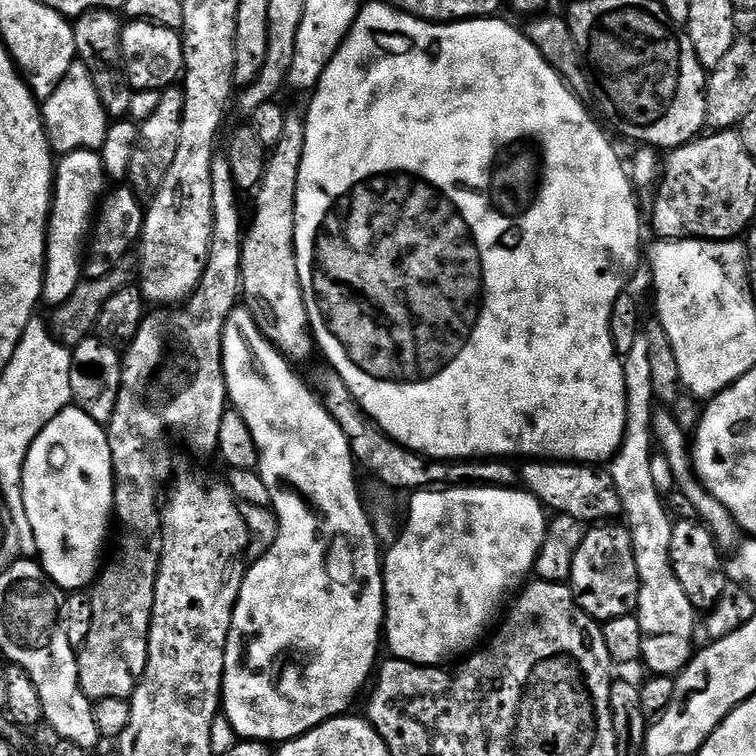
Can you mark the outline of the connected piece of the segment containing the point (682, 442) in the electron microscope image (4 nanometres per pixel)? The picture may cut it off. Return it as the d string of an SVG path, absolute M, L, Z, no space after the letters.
M666 406L656 407L654 416L651 418L651 426L653 439L659 446L661 455L667 458L667 462L670 463L677 491L684 494L694 505L697 519L707 525L720 550L724 552L735 551L742 542L742 529L734 518L734 514L730 514L730 510L726 510L726 506L722 506L722 502L718 502L696 474L695 464L692 462L690 440L689 437L688 440L686 438L687 431L678 426L671 409Z

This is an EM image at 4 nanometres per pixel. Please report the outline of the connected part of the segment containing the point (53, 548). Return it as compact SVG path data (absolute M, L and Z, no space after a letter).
M69 406L62 410L62 414L58 414L58 418L54 418L46 426L46 430L42 430L42 434L38 434L38 438L34 438L34 442L30 446L30 450L26 454L26 466L22 474L22 498L26 506L26 518L30 520L30 530L37 542L38 563L44 569L44 573L52 579L59 588L64 589L65 593L71 594L87 589L89 585L95 581L101 567L102 559L100 555L104 552L104 543L108 540L108 527L114 524L114 486L116 479L114 478L114 470L116 467L112 464L112 455L110 454L110 442L108 441L108 433L105 425L94 422L94 418L90 418L90 414L86 414L81 408Z

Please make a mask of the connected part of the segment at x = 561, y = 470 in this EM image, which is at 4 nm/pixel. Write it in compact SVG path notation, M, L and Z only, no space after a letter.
M532 458L525 464L528 465L520 468L520 484L531 492L545 509L561 516L578 518L588 526L597 522L608 522L621 515L618 490L614 490L614 478L607 467L553 462L543 458Z

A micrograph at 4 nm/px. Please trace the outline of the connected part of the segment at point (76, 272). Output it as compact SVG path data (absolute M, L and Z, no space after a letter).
M96 150L65 152L55 161L52 182L52 209L48 215L48 241L44 255L43 303L55 306L66 302L74 290L78 290L84 276L86 245L94 217L105 195L106 177L102 158Z

